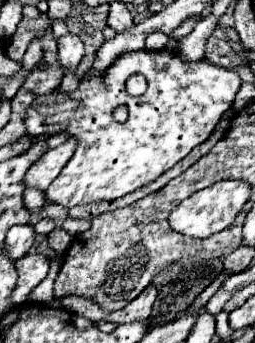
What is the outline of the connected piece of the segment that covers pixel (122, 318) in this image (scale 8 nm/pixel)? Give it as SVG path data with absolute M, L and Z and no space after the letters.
M147 285L141 291L141 295L135 297L131 303L127 303L123 309L113 311L113 313L107 313L107 317L101 315L101 319L113 321L117 325L121 325L121 323L133 323L133 321L143 321L143 319L147 319L151 315L151 307L153 307L155 299L157 299L155 287L153 285Z

